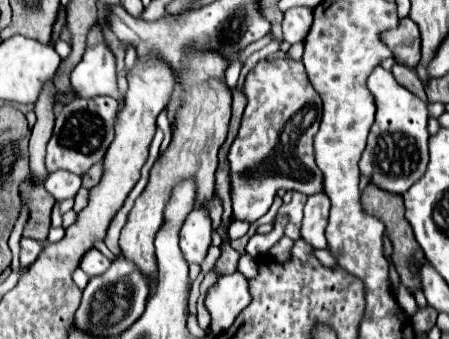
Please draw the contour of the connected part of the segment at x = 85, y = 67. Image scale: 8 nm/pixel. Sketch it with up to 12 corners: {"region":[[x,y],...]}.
{"region":[[105,40],[71,72],[81,98],[111,96],[123,106],[115,52]]}

